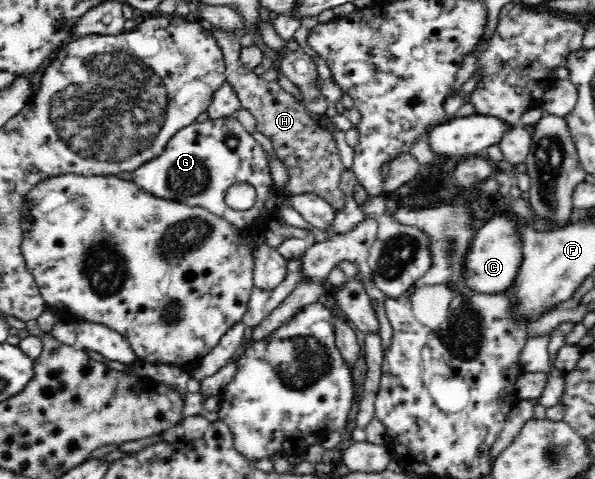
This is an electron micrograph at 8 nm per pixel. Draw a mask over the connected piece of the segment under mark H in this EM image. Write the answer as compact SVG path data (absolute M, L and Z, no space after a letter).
M210 26L209 29L216 37L224 55L225 82L232 85L242 108L254 116L256 131L271 140L277 158L286 167L288 179L284 182L283 190L289 194L313 192L328 201L334 213L339 213L346 204L346 195L340 189L340 180L345 169L332 134L328 133L325 127L312 121L310 111L296 102L294 96L285 92L278 82L265 81L240 63L238 52L242 44L240 40L234 38L234 31L226 33Z

